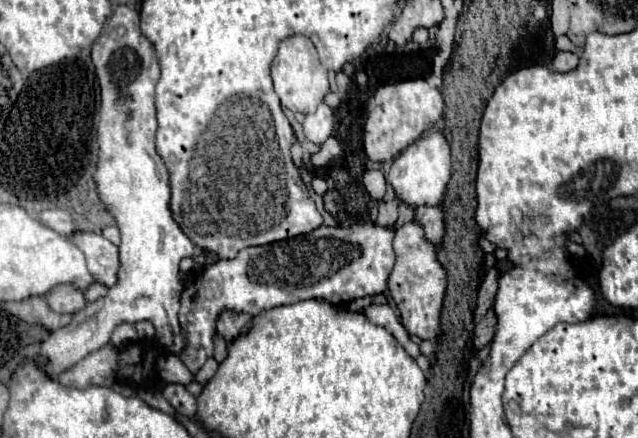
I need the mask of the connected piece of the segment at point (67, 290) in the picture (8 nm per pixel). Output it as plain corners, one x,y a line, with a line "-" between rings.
70,285
56,287
54,291
50,291
46,295
46,303
52,307
52,311
68,313
68,315
74,315
74,313
78,313
80,309
86,307
84,293
74,289
74,287
70,287

